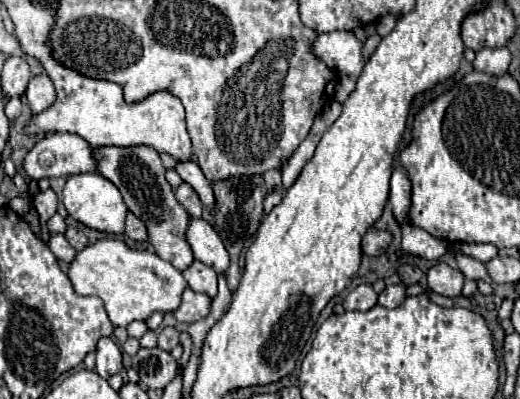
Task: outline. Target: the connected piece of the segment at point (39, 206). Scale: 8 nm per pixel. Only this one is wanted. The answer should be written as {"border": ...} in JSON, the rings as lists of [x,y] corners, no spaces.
{"border":[[[52,189],[40,191],[34,197],[34,209],[40,217],[40,235],[42,235],[40,239],[44,239],[44,243],[48,243],[48,239],[50,239],[50,231],[46,229],[46,221],[56,213],[56,203],[58,203],[58,199],[56,199],[56,193]]]}

